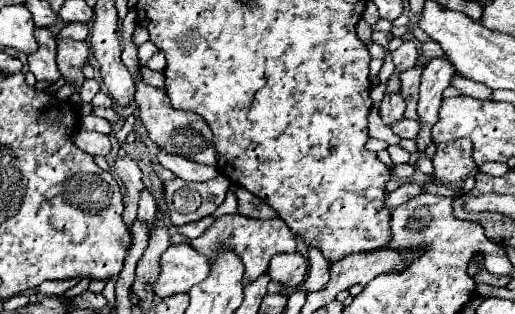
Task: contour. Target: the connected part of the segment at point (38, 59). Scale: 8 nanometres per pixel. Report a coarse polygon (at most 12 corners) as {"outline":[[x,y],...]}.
{"outline":[[36,29],[40,51],[28,57],[36,81],[56,83],[56,39]]}

